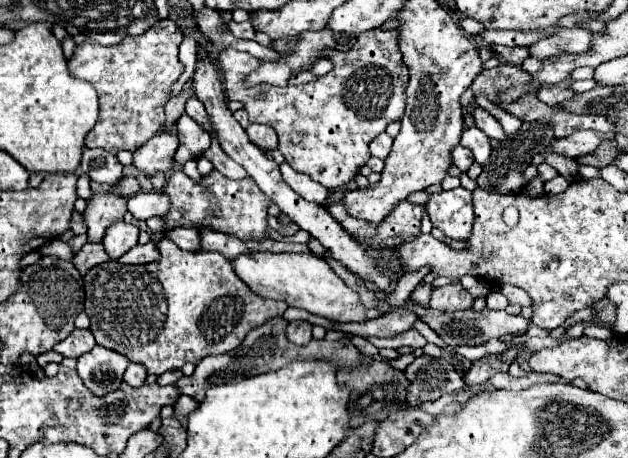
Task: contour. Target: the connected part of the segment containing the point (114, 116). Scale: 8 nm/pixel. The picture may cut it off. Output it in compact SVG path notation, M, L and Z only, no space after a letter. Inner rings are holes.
M167 19L137 37L125 37L119 45L103 47L97 41L77 45L69 59L69 73L77 79L89 81L99 93L99 121L87 133L85 147L101 147L113 155L119 151L135 151L149 141L165 125L165 103L171 99L171 87L183 73L179 61L179 43L183 33Z

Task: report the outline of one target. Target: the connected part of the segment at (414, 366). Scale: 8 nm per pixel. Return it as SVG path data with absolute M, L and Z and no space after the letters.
M419 355L407 369L407 405L421 405L425 401L435 401L445 393L459 391L463 379L455 367L445 359L435 359L429 355Z

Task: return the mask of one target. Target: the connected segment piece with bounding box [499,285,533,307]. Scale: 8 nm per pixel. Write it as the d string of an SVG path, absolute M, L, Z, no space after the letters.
M501 285L499 289L509 299L509 303L515 303L515 305L521 305L521 307L531 307L531 303L533 303L531 297L523 289L519 289L515 285Z

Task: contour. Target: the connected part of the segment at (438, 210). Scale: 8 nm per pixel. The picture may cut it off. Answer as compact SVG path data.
M457 187L453 191L431 195L427 203L427 213L433 227L441 229L449 239L467 241L471 237L473 225L471 191Z

